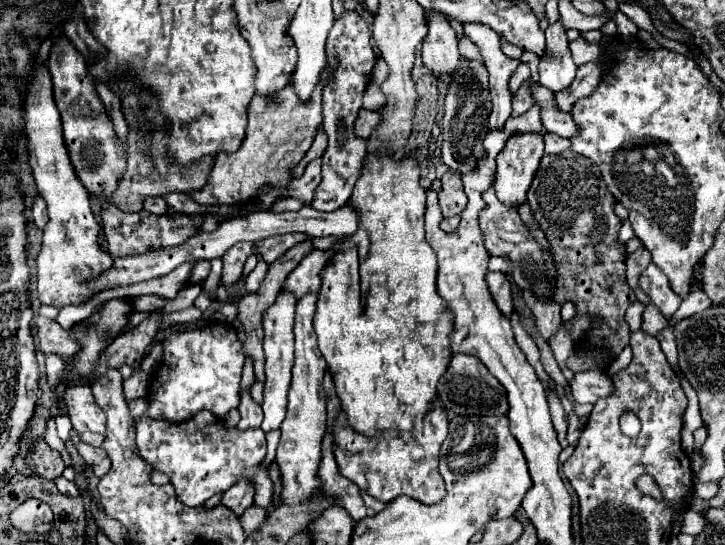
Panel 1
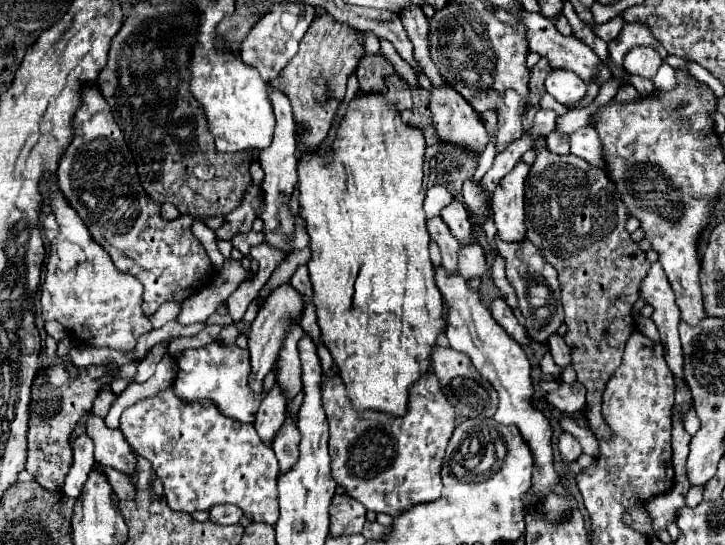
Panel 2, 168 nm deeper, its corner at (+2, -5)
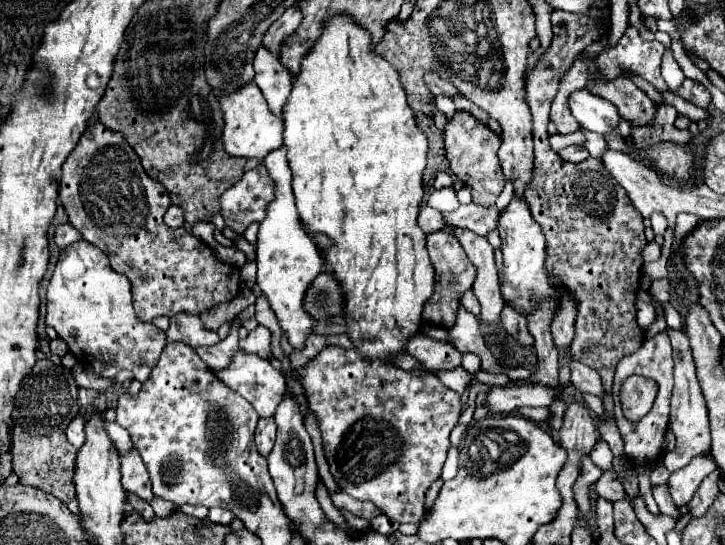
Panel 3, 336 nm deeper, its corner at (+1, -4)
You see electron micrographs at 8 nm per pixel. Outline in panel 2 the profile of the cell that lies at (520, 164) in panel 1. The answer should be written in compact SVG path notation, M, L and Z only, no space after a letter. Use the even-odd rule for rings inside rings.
M522 161L502 179L500 187L492 195L494 223L498 237L508 243L526 241L524 225L524 181L530 167Z

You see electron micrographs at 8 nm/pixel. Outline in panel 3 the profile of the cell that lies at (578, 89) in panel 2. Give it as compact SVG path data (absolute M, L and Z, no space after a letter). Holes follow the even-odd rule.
M589 90L571 92L569 108L571 108L575 120L583 128L593 130L597 134L605 134L605 132L615 130L619 124L619 118L621 118L617 108L611 102L591 94Z

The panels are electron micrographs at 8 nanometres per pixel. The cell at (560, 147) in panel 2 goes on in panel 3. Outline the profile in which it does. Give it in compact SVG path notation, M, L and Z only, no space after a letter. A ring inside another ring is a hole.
M567 146L567 148L559 150L559 156L569 162L583 162L585 158L589 158L589 152L583 146Z

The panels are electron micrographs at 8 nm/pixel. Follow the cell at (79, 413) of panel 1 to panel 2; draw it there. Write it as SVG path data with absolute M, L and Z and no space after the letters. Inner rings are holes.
M90 415L86 423L86 433L94 441L94 457L100 465L112 467L128 477L132 477L136 469L136 455L130 449L130 443L122 437L120 429L108 429L104 421L96 415Z

